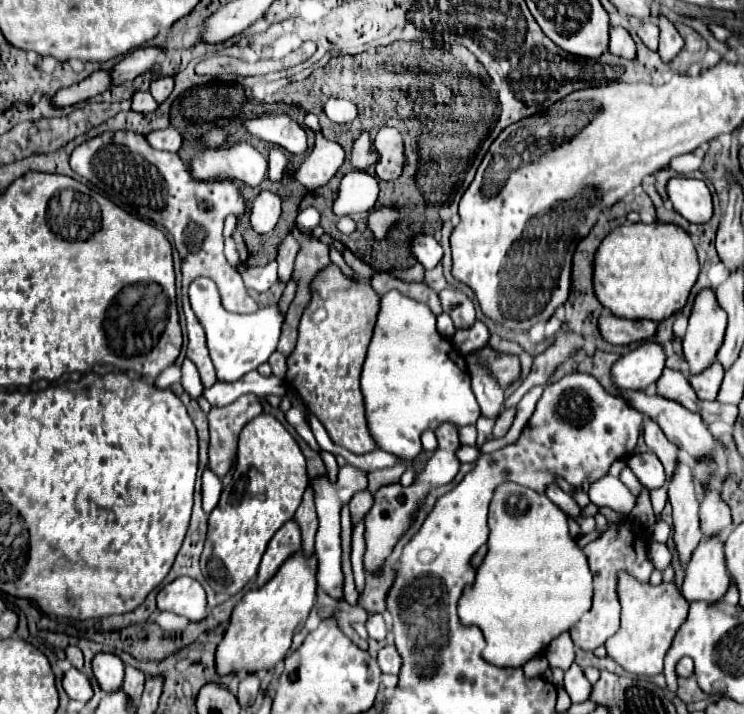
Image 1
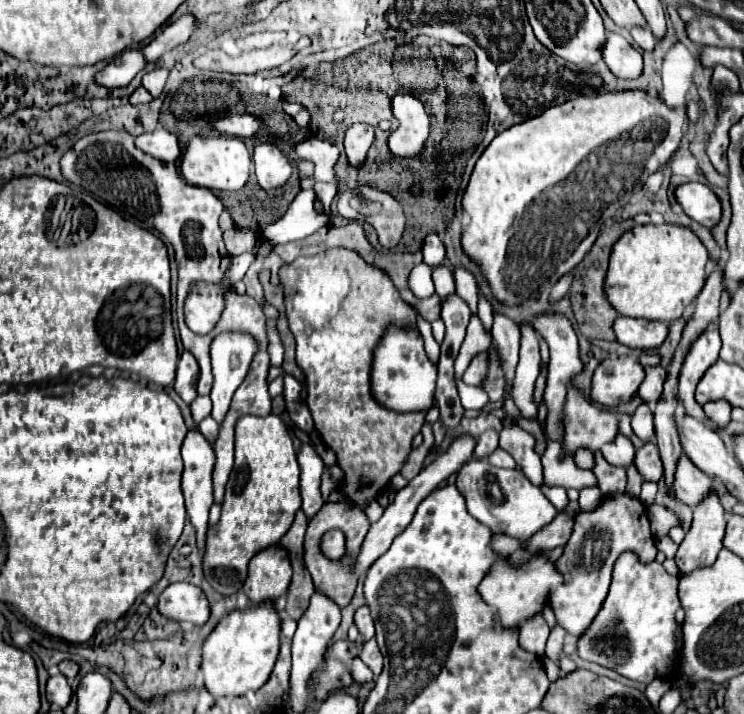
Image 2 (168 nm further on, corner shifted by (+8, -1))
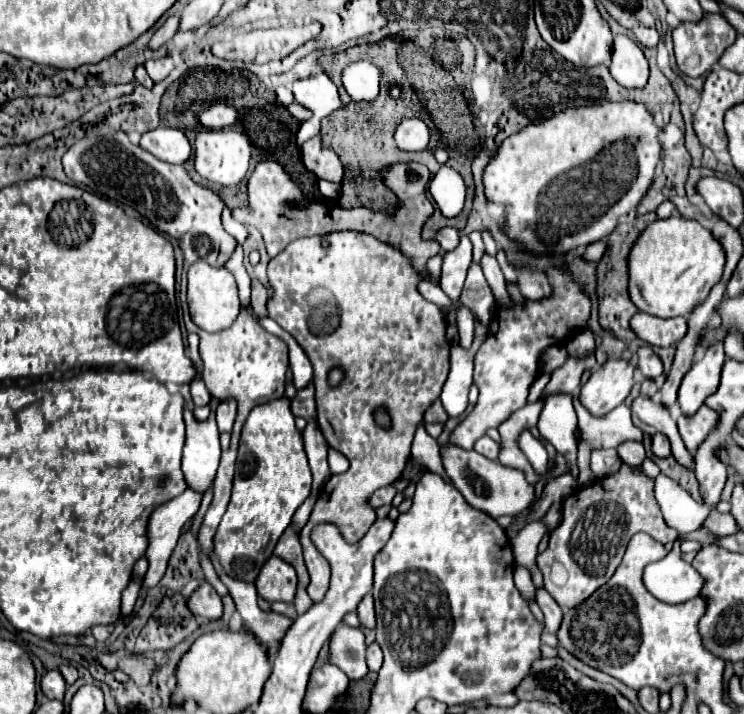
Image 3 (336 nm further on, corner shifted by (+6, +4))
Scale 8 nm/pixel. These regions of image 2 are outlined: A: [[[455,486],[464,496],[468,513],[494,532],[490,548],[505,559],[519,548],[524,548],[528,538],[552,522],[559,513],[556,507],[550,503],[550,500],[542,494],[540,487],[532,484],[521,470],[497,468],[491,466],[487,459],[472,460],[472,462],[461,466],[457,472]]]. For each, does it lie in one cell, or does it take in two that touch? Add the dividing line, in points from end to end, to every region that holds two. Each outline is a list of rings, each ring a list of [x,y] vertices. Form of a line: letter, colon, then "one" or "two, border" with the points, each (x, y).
A: two, border (494, 532), (500, 531), (515, 537), (521, 546)

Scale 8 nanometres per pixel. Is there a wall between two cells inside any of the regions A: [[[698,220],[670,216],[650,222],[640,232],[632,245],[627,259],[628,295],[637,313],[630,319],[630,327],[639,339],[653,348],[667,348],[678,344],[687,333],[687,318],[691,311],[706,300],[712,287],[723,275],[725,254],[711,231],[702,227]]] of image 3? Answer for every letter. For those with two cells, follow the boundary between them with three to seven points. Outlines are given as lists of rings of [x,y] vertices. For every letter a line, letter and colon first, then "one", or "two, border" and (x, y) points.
A: two, border (637, 312), (646, 312), (661, 317), (678, 315), (685, 315), (687, 317)

